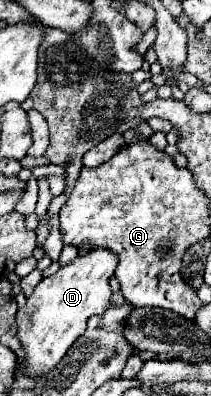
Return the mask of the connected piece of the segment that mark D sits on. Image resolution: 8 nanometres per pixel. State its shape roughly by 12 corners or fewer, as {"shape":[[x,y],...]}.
{"shape":[[91,248],[17,312],[27,376],[55,368],[111,306],[119,260]]}

